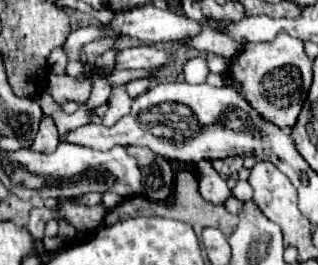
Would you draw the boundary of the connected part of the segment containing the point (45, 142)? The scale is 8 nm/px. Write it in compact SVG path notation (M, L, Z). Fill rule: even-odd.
M44 116L42 124L40 124L40 130L38 130L38 134L36 134L34 144L30 146L30 150L34 150L34 152L46 152L48 154L48 152L56 150L58 142L60 142L58 140L58 130L56 130L52 118Z

